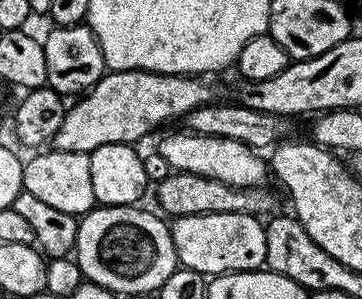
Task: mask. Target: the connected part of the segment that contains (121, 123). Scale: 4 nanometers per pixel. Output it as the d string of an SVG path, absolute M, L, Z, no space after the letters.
M110 71L103 74L102 80L95 87L91 87L67 106L66 116L52 140L53 150L89 153L100 149L100 145L137 144L137 139L156 130L161 123L166 123L169 119L181 120L192 109L200 109L215 102L214 87L204 80L205 78L192 75L159 75L156 71Z

